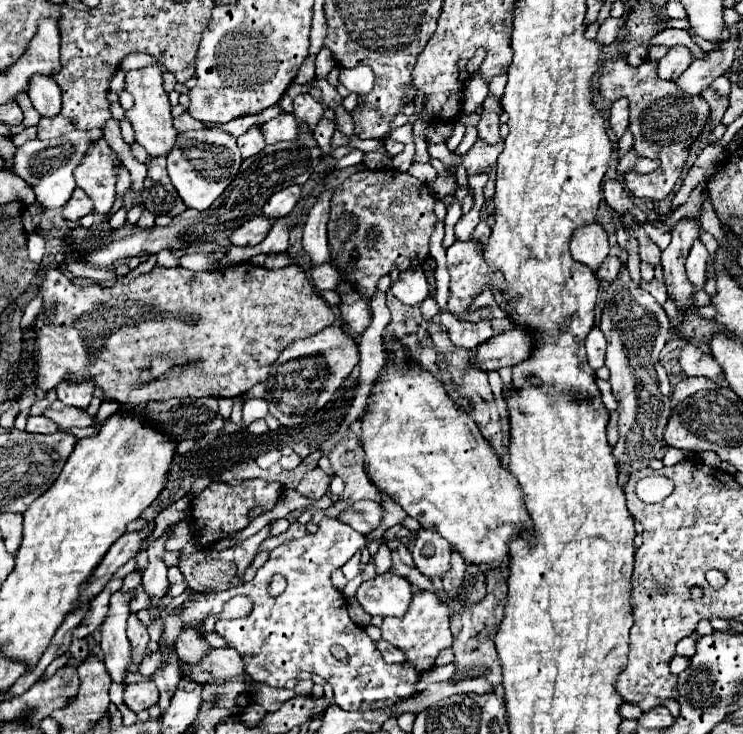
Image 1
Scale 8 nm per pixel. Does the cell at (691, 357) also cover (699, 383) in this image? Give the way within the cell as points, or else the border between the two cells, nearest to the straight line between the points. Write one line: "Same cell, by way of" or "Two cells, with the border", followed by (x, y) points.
Two cells, with the border (683, 376), (706, 376), (707, 378), (714, 380), (715, 382), (724, 381)

